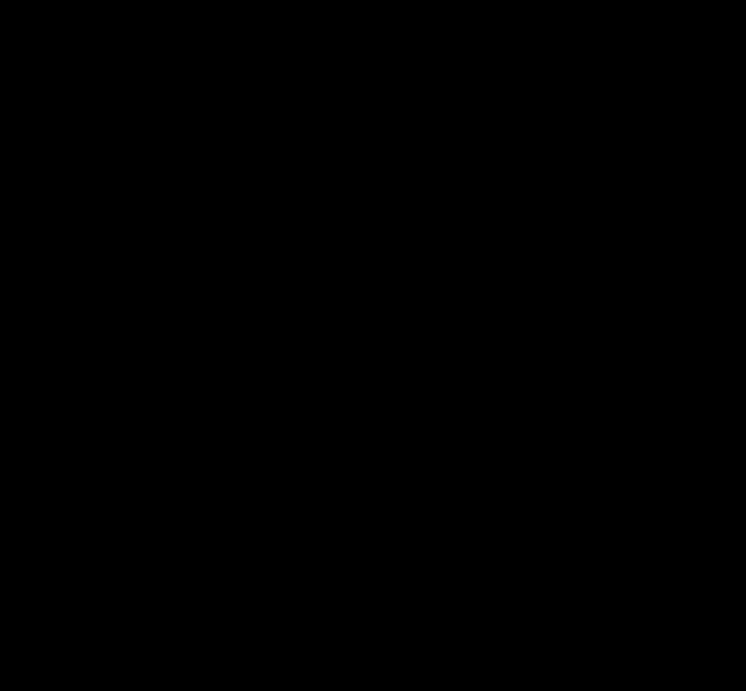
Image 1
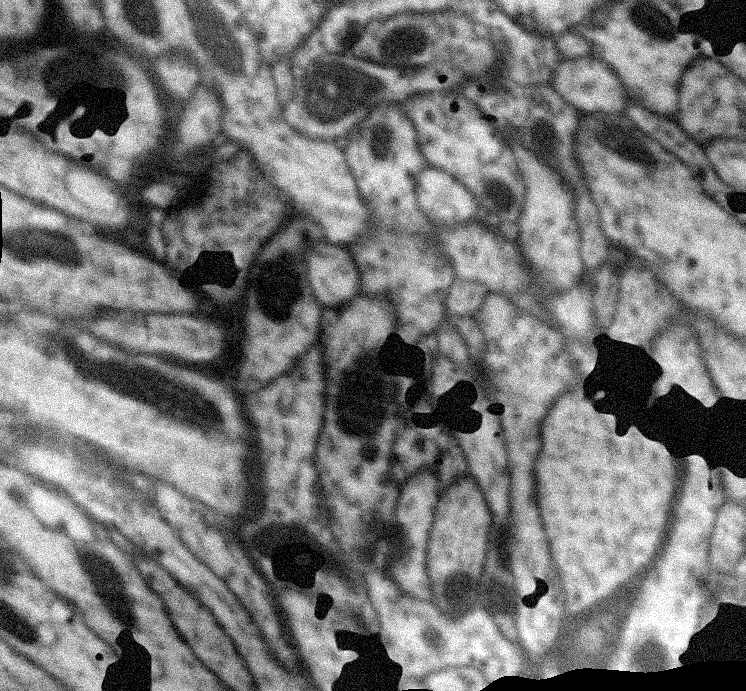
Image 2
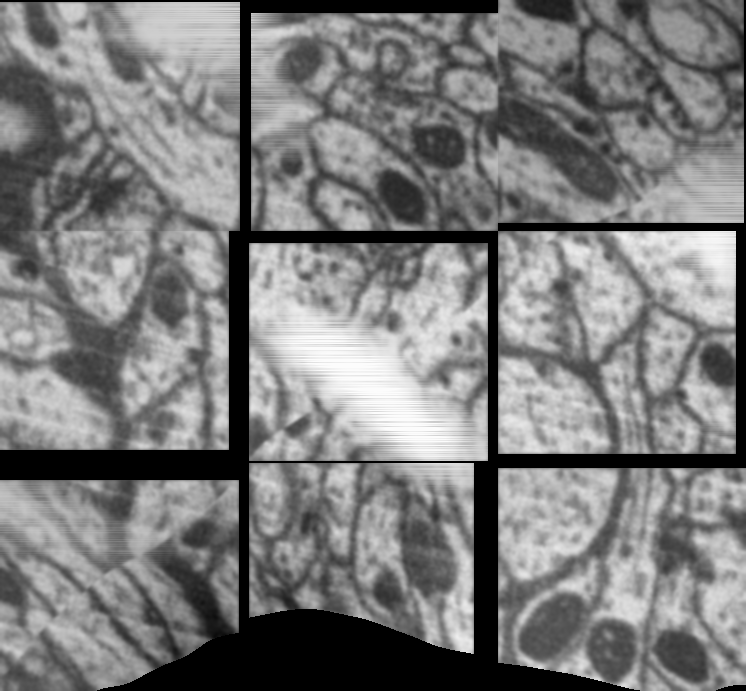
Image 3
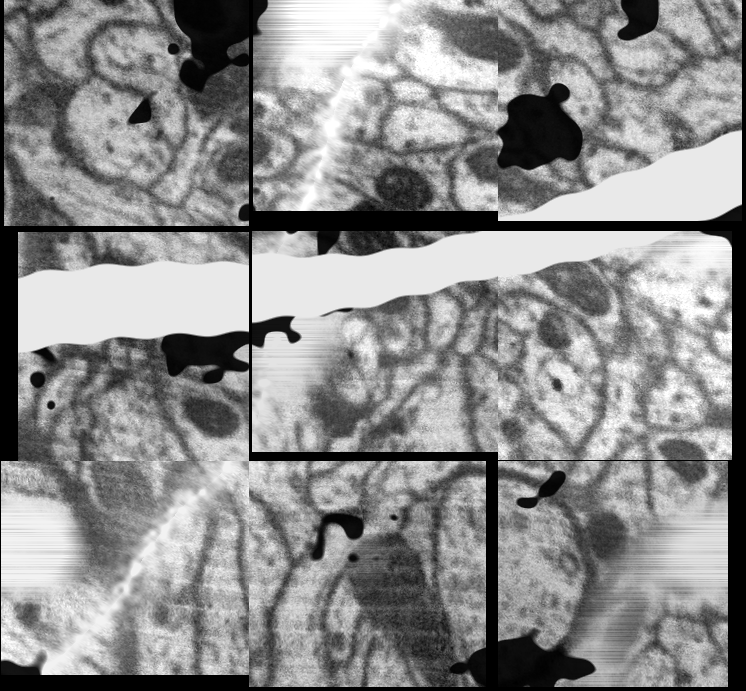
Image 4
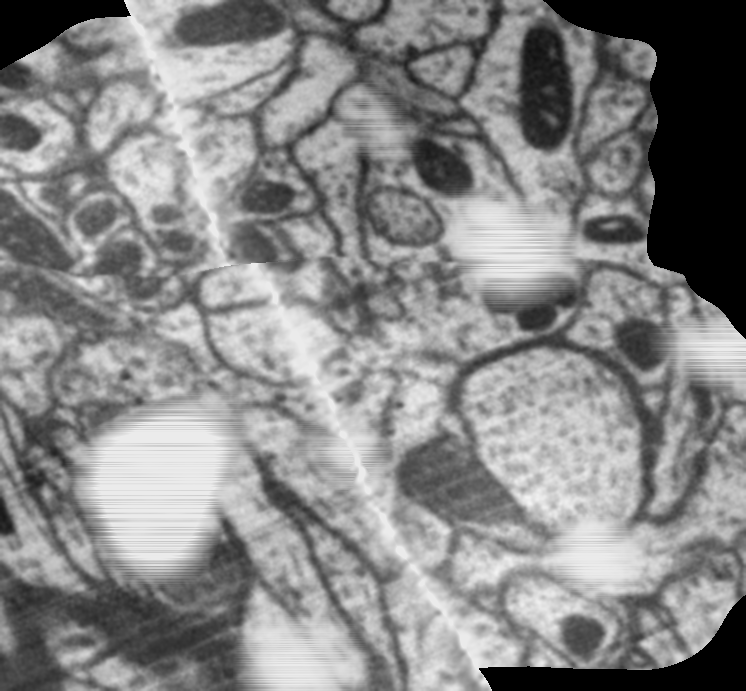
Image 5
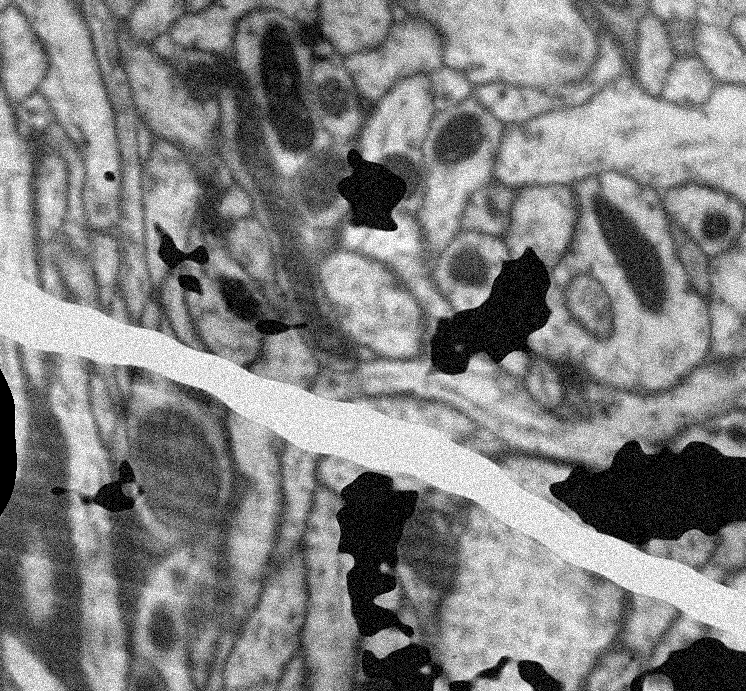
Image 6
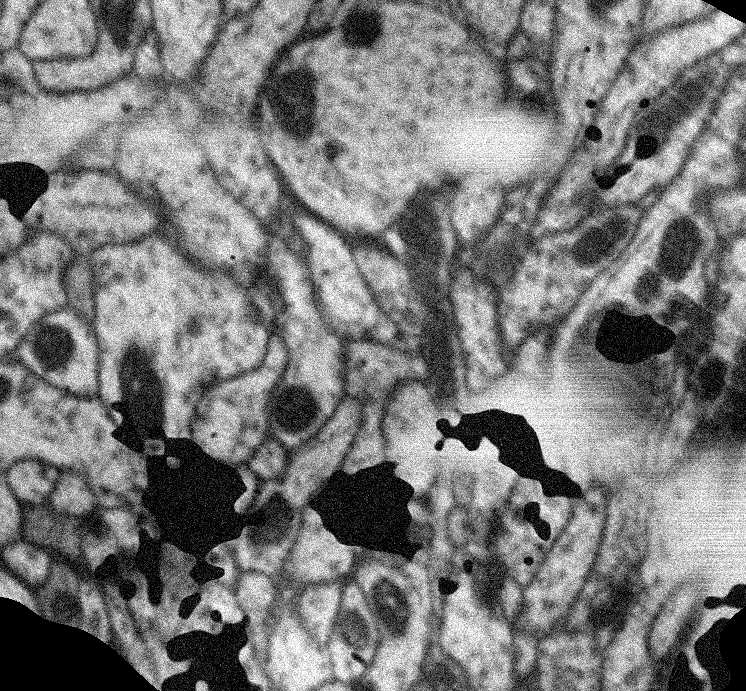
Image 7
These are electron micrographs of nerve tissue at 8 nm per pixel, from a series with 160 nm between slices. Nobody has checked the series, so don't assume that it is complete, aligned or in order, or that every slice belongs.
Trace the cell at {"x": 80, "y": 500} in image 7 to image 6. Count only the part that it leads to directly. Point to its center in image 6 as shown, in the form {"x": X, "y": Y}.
{"x": 655, "y": 55}

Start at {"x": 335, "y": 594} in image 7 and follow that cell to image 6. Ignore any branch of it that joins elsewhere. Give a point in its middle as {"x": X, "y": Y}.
{"x": 413, "y": 47}

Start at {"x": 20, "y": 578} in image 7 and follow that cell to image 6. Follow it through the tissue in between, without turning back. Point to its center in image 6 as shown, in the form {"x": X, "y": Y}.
{"x": 670, "y": 3}

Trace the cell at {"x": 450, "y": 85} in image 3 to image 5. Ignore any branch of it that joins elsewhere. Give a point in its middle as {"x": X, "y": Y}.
{"x": 220, "y": 154}

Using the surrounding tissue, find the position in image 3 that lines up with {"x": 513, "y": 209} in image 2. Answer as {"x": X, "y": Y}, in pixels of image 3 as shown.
{"x": 430, "y": 220}

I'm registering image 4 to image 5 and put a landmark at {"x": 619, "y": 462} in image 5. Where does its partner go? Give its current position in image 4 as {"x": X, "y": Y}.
{"x": 523, "y": 626}

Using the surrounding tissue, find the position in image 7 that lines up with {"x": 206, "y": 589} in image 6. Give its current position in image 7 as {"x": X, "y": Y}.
{"x": 626, "y": 264}

